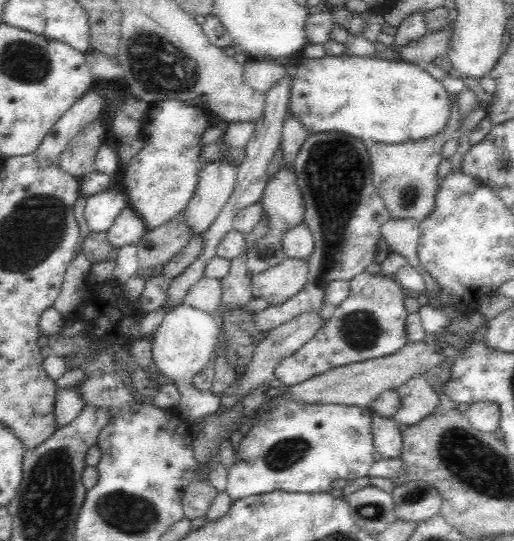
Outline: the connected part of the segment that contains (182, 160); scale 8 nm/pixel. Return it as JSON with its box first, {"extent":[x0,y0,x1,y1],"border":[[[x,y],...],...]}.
{"extent":[78,100,213,230],"border":[[[181,100],[153,102],[147,112],[147,118],[141,126],[145,146],[132,157],[128,169],[121,167],[112,177],[99,171],[90,172],[79,179],[78,194],[83,198],[93,196],[105,190],[113,179],[117,179],[127,193],[130,206],[143,219],[147,230],[153,230],[185,210],[193,196],[198,172],[206,163],[198,158],[203,144],[197,144],[197,141],[210,126],[213,114]]]}

